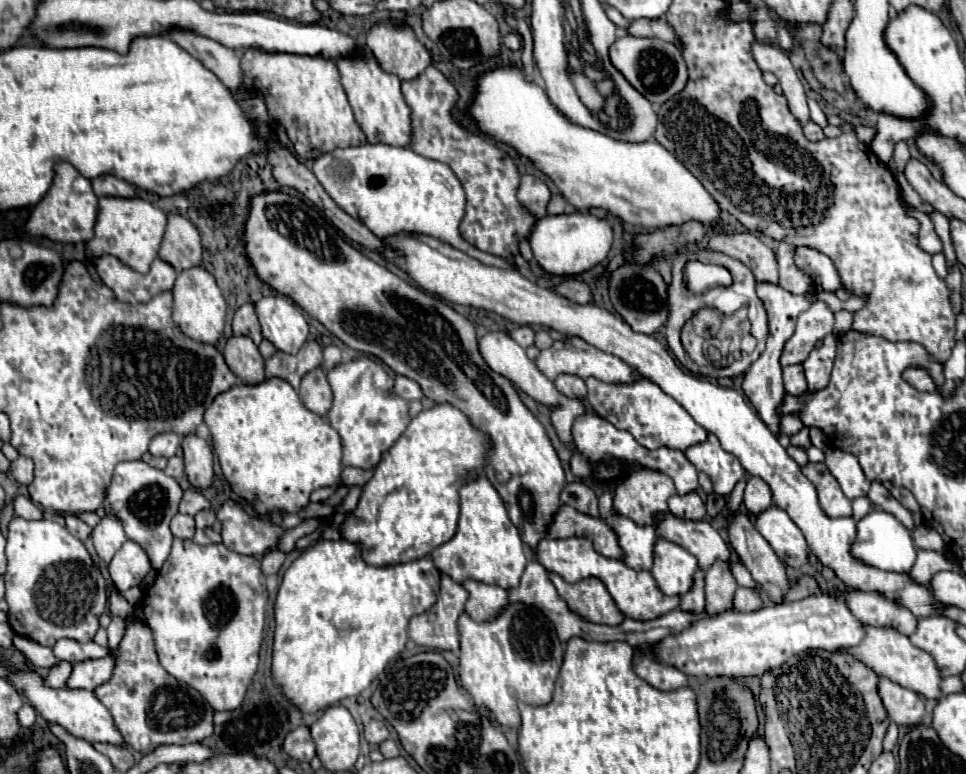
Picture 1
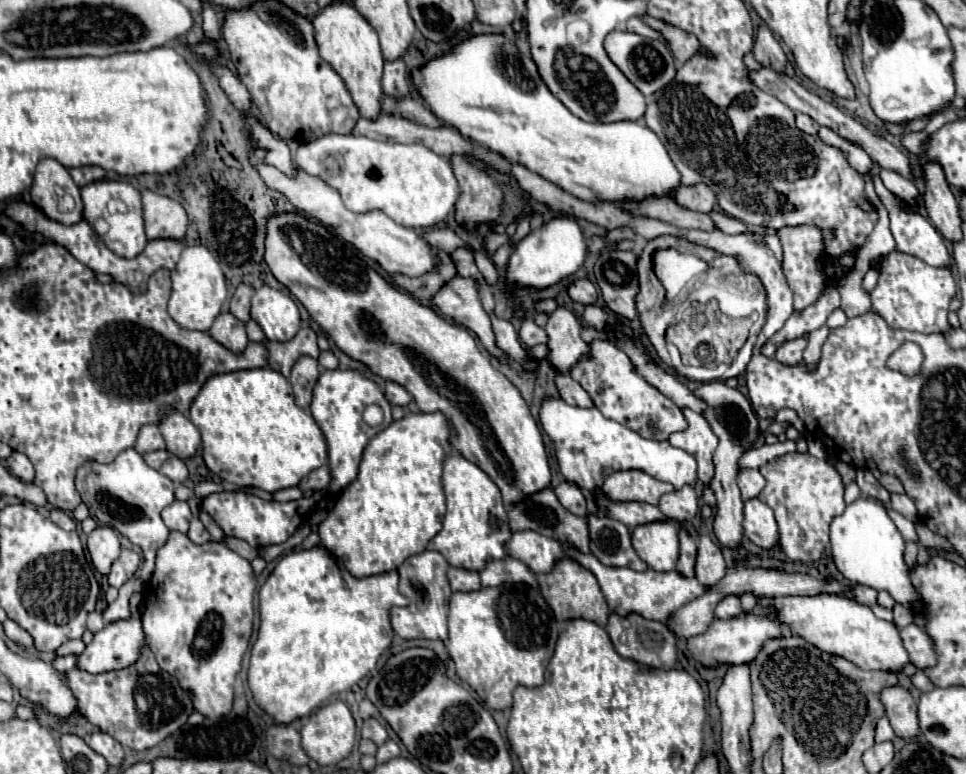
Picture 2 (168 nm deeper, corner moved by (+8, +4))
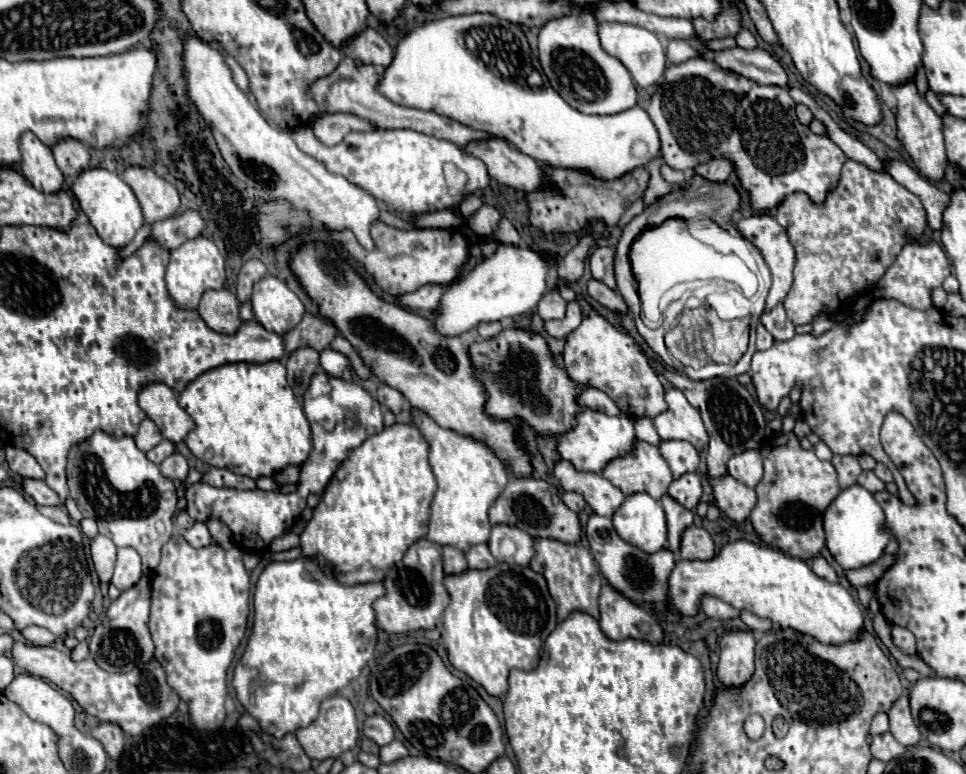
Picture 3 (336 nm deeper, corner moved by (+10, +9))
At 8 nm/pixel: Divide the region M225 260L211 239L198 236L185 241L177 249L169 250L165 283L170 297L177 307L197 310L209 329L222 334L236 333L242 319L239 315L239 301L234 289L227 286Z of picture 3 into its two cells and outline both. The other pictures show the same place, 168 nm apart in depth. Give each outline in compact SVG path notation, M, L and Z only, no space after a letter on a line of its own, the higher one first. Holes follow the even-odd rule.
M198 236L185 241L177 249L169 250L168 268L165 273L165 283L170 297L177 307L187 310L197 310L202 295L208 289L222 289L227 286L225 260L220 250L211 239Z
M208 289L202 295L197 311L209 329L222 334L236 333L242 319L239 315L239 301L234 289Z

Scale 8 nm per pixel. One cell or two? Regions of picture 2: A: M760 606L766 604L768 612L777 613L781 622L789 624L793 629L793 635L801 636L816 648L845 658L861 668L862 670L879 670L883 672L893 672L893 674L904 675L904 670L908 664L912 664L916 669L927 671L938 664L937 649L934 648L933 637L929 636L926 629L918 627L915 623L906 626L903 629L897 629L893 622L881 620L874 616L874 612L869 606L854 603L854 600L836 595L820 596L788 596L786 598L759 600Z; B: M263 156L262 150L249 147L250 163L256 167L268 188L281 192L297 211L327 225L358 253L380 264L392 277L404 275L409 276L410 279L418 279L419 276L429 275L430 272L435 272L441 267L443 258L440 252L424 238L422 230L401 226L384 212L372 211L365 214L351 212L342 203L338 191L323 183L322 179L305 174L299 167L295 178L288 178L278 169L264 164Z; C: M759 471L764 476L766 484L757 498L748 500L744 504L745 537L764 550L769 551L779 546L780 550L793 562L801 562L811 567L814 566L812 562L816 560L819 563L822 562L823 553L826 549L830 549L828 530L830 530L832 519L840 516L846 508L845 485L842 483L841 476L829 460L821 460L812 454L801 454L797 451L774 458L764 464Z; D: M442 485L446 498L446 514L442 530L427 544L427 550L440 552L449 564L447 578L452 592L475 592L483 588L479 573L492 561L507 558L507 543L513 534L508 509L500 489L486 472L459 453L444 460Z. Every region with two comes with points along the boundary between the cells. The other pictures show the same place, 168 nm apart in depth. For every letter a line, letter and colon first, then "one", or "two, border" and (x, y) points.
A: two, border (899, 629), (899, 636), (910, 662)
B: one
C: two, border (757, 498), (763, 501), (773, 512), (779, 532), (777, 542), (779, 545)
D: two, border (449, 567), (464, 567), (467, 570), (478, 573)

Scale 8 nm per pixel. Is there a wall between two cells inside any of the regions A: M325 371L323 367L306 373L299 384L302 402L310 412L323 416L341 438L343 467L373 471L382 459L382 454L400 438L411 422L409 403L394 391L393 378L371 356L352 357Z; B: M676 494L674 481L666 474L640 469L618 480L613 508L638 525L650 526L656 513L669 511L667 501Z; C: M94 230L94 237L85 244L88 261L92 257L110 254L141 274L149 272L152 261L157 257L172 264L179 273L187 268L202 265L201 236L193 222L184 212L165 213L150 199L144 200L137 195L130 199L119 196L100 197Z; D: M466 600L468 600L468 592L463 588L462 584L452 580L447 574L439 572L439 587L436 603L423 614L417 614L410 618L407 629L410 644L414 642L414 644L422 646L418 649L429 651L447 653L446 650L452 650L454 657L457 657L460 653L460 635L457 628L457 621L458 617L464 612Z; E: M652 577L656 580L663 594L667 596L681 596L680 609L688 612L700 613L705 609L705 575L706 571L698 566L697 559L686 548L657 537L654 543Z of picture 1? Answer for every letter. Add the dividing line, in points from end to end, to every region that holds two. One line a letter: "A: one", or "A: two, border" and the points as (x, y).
A: two, border (327, 371), (326, 379), (331, 389), (332, 399), (326, 417)
B: one
C: two, border (167, 213), (165, 230), (158, 250), (159, 256)
D: one
E: two, border (699, 567), (693, 574), (692, 585), (681, 597)

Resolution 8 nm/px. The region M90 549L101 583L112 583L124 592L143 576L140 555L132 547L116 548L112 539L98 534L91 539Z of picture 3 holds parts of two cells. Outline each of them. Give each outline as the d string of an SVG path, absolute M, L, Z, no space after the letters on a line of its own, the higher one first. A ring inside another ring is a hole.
M98 534L91 539L91 554L94 569L101 583L111 583L117 561L117 548L112 539Z
M132 547L117 548L117 561L111 583L124 592L136 585L143 576L139 553Z

